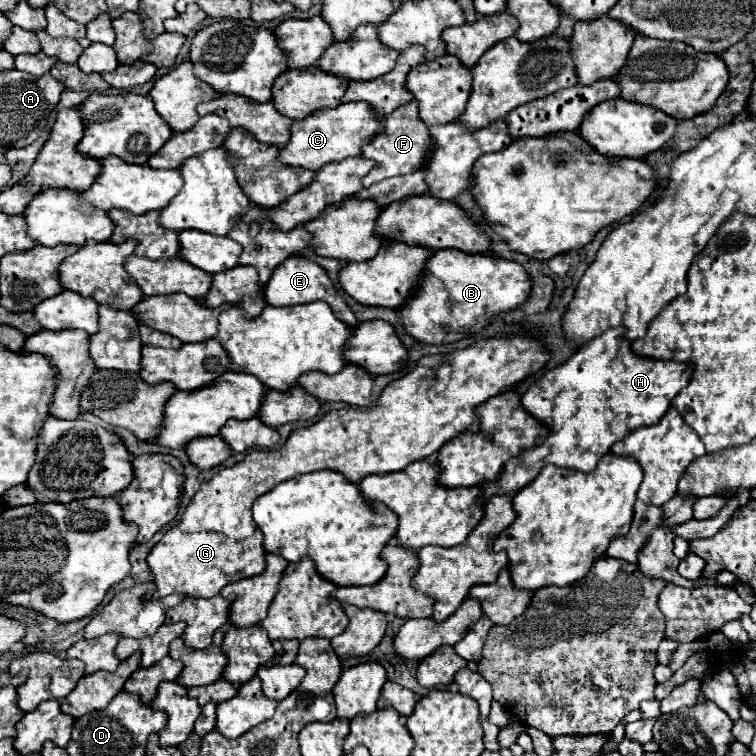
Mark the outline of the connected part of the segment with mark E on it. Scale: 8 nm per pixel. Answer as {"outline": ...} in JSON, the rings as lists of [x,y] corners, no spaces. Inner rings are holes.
{"outline":[[[290,257],[288,261],[284,261],[284,265],[278,265],[274,269],[272,277],[264,285],[264,301],[266,305],[272,305],[272,307],[290,307],[290,305],[302,305],[302,303],[312,303],[312,301],[326,301],[342,323],[350,325],[352,329],[358,325],[354,313],[348,309],[340,293],[334,289],[326,271],[314,261],[304,259],[304,257]]]}

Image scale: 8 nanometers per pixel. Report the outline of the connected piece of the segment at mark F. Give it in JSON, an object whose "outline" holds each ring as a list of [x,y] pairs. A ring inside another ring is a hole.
{"outline":[[[416,101],[404,103],[398,109],[394,109],[390,115],[382,117],[382,133],[378,133],[372,141],[368,141],[362,147],[362,157],[374,161],[374,169],[362,179],[362,187],[370,187],[382,179],[396,177],[396,175],[406,175],[414,173],[416,169],[424,167],[426,155],[432,149],[430,147],[430,137],[428,137],[428,125],[416,117]]]}

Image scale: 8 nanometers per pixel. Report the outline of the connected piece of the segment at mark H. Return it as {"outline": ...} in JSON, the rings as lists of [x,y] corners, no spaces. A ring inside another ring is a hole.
{"outline":[[[624,325],[590,339],[566,363],[546,371],[522,395],[524,409],[550,427],[549,433],[542,445],[526,449],[512,459],[500,481],[484,483],[482,499],[526,487],[548,463],[584,473],[592,471],[616,441],[642,425],[652,425],[662,419],[678,391],[690,383],[692,369],[690,363],[634,355],[630,341],[626,341]]]}

